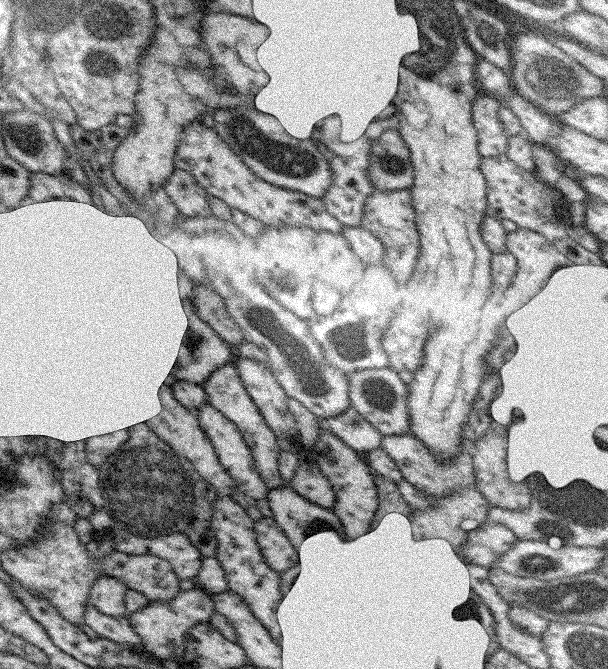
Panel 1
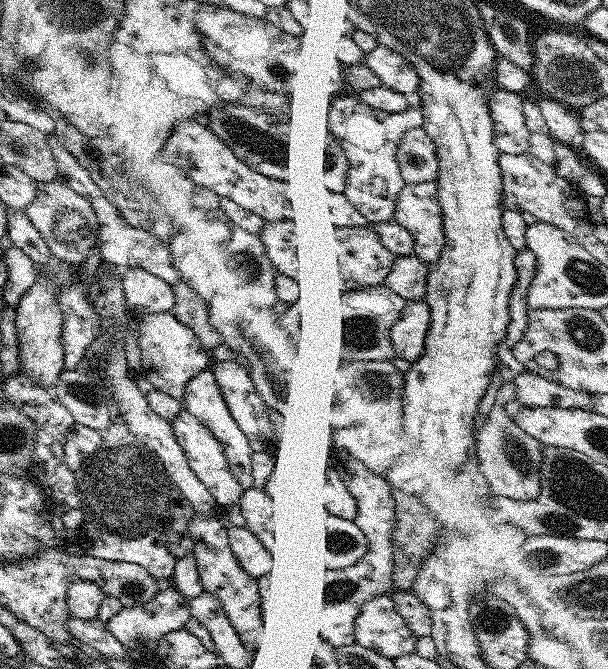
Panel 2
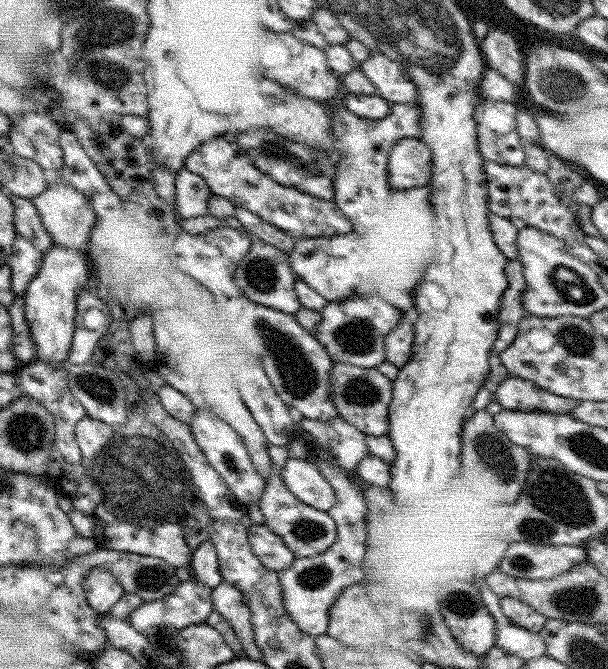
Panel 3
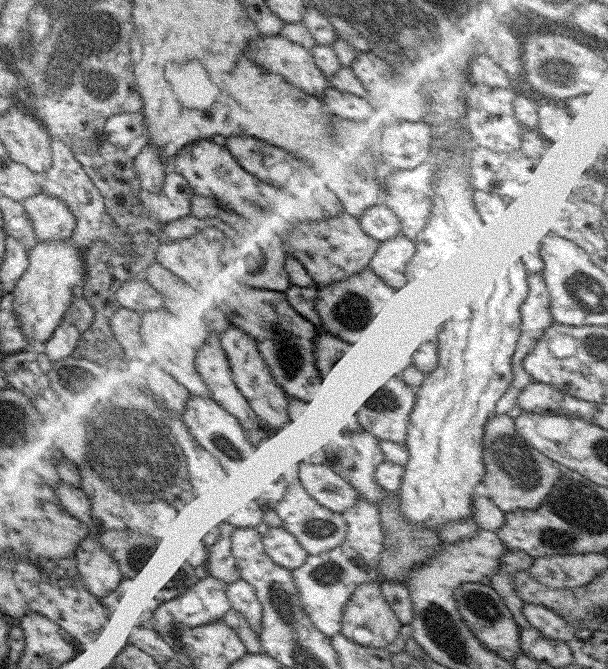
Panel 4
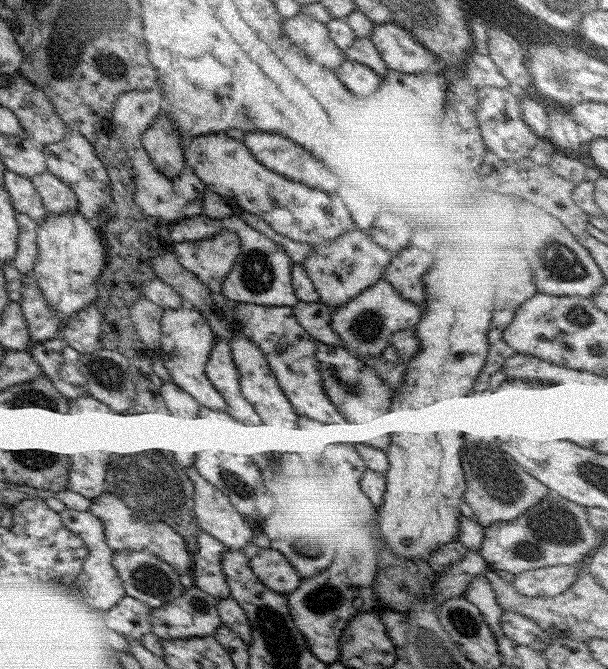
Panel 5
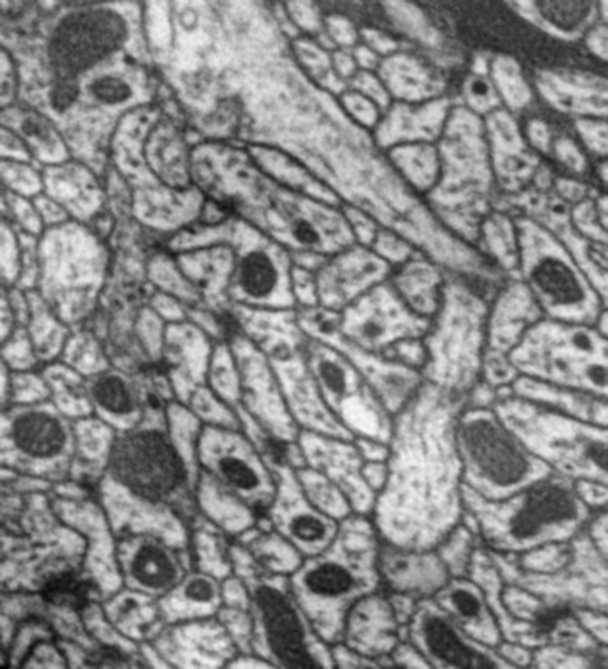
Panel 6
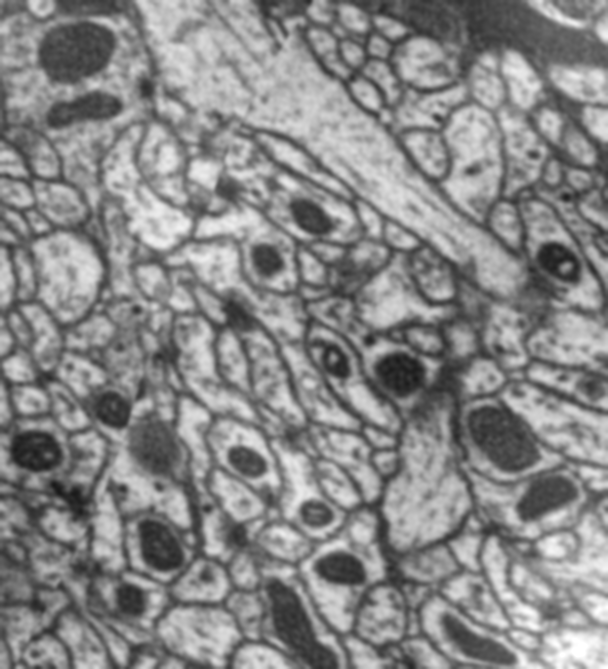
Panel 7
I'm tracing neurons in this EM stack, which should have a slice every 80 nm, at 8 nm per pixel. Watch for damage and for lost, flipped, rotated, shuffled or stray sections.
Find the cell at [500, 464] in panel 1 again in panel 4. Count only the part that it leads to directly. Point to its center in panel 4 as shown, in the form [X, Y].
[519, 476]

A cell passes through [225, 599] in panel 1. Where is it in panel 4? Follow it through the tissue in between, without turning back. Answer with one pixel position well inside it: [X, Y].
[242, 597]

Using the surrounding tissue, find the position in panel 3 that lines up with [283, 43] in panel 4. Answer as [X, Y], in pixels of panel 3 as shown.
[298, 44]

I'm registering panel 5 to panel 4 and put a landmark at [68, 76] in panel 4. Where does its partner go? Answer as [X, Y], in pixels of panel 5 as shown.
[77, 50]

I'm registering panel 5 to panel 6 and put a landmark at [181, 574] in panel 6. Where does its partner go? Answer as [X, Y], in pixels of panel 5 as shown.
[181, 587]

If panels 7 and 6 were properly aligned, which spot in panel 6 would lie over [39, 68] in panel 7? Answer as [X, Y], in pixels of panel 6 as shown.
[46, 55]

